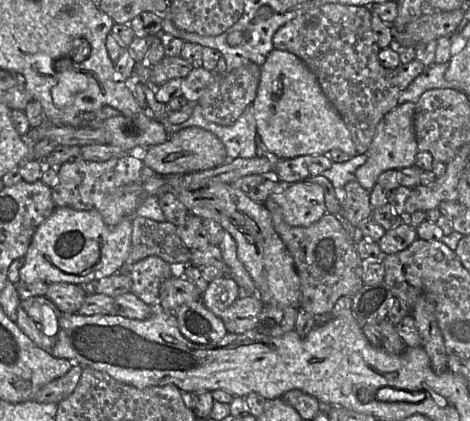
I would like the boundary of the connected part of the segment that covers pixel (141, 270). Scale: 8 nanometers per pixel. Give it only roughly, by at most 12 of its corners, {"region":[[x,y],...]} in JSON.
{"region":[[158,256],[128,267],[130,292],[154,308],[161,283],[182,276]]}

